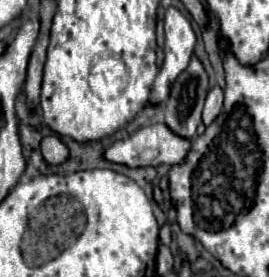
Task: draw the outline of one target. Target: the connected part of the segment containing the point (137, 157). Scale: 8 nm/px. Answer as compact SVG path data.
M154 123L106 147L104 159L126 167L158 167L166 163L184 163L188 153L188 139L176 139L176 135L172 135L172 131L164 127L164 123Z

